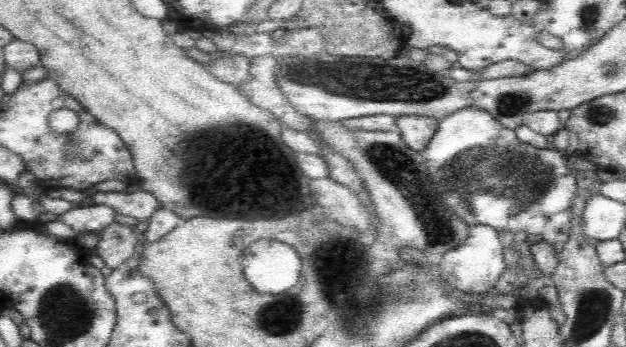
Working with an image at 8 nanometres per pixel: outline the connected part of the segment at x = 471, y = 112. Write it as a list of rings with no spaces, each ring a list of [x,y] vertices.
[[[475,106],[446,115],[426,149],[424,156],[431,174],[431,186],[447,198],[447,208],[469,224],[491,226],[496,231],[527,230],[533,236],[541,234],[543,240],[552,246],[568,240],[572,228],[572,204],[577,198],[577,181],[566,155],[557,149],[551,146],[542,149],[521,142],[514,130],[505,128],[489,111]]]

